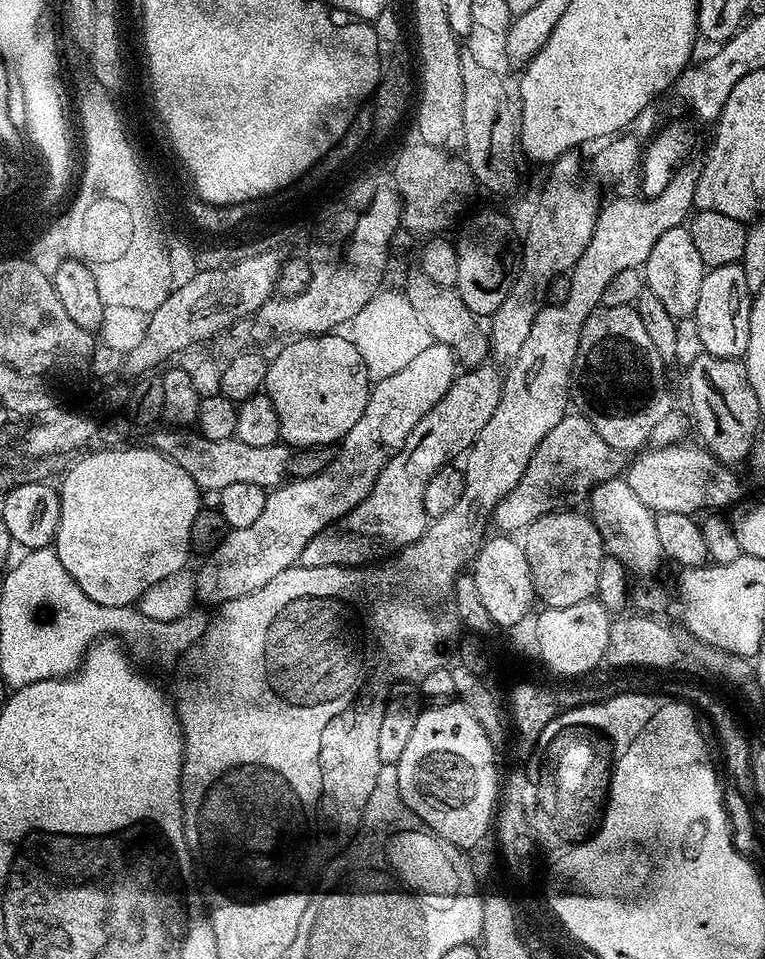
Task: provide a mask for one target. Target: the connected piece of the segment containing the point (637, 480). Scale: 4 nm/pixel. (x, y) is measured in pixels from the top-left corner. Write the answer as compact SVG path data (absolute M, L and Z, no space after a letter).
M688 443L667 444L665 448L654 446L650 452L641 451L635 457L637 460L633 464L631 461L626 468L630 490L634 490L638 499L655 513L696 516L709 510L731 509L741 499L737 469L723 464L703 443Z

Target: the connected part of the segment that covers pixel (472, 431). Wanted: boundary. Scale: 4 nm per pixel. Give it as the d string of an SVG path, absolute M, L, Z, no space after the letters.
M485 362L469 367L457 375L456 381L446 390L446 394L410 430L410 438L386 462L382 474L374 482L370 494L350 510L340 520L335 520L326 530L314 534L310 543L302 549L299 567L342 566L354 568L368 566L389 554L395 554L408 544L418 542L428 529L424 499L426 486L438 470L453 463L452 459L463 457L472 443L482 434L482 426L490 422L494 410L498 410L498 398L502 394L505 373Z

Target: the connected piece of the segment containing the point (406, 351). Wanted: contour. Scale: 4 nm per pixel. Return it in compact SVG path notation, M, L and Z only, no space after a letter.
M381 290L358 310L356 317L350 322L350 339L352 345L362 354L362 362L366 362L369 381L390 378L390 374L398 374L420 351L434 343L430 330L426 330L426 322L412 303L407 300L403 291L387 292Z

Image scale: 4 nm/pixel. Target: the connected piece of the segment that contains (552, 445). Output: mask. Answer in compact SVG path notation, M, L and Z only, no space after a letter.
M579 414L566 415L546 438L542 438L542 442L538 442L538 450L534 450L526 474L518 478L518 486L498 502L494 513L495 527L500 527L497 529L501 533L516 534L548 512L575 509L583 500L585 503L589 499L597 484L617 479L625 468L625 453L610 446L588 419Z

